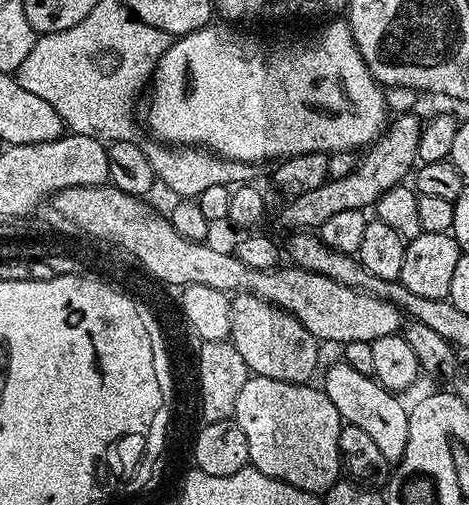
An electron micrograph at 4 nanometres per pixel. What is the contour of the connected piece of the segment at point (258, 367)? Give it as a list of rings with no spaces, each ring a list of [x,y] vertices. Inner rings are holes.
[[[245,293],[231,301],[230,343],[235,345],[254,376],[281,379],[285,383],[308,384],[319,365],[320,342],[293,315],[257,295]]]

